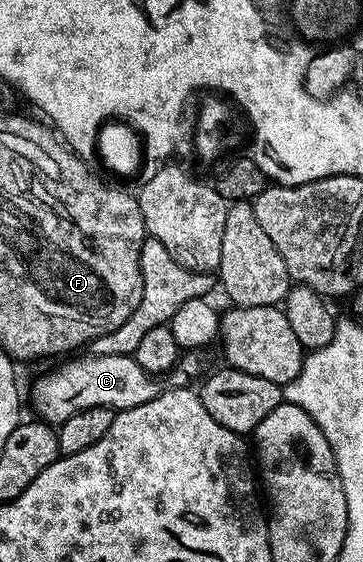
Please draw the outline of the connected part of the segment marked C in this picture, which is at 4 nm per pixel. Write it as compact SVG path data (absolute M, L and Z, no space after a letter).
M82 354L79 360L70 360L74 358L66 358L59 368L54 368L51 372L46 372L34 384L34 389L30 392L30 400L34 403L35 417L41 418L45 423L51 426L63 424L68 418L72 418L72 414L76 414L80 410L88 410L88 406L108 406L115 410L131 408L132 406L144 406L144 402L152 402L152 398L156 398L160 391L159 377L153 376L148 370L144 370L144 366L140 366L140 362L136 362L133 355L129 356L91 356Z

